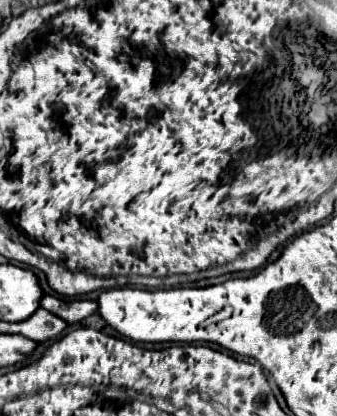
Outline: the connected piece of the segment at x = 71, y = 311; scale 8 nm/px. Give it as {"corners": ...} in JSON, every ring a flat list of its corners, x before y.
{"corners":[[43,296,41,306,59,318,67,320,69,324,81,322,91,314,97,314,97,302,95,300,71,300,71,298,59,298,59,296]]}

